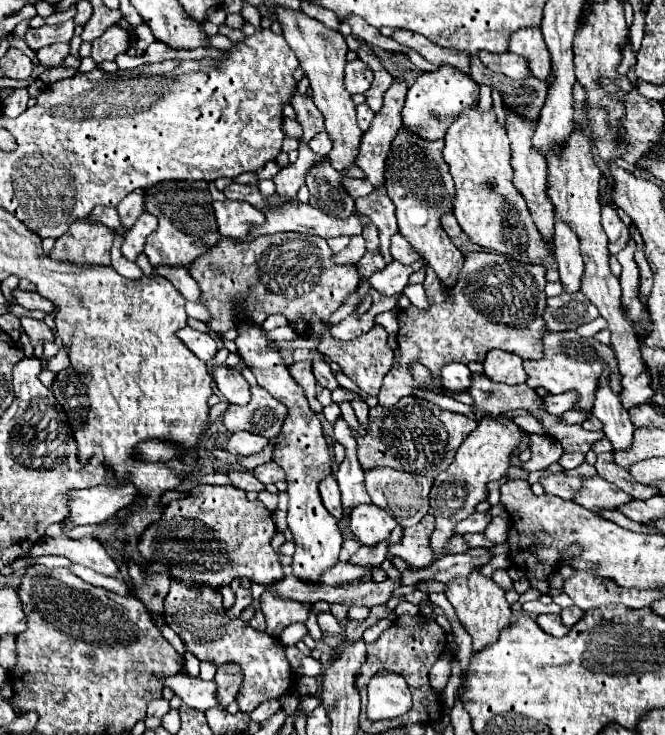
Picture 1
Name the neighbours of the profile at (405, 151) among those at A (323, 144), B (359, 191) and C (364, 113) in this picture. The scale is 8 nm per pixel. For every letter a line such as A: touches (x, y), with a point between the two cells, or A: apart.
A: apart
B: touches (387, 155)
C: apart

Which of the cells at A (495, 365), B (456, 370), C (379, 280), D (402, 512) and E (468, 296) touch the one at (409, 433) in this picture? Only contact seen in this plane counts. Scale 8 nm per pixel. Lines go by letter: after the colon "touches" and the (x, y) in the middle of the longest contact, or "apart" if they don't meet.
A: apart
B: apart
C: apart
D: touches (400, 470)
E: touches (395, 403)

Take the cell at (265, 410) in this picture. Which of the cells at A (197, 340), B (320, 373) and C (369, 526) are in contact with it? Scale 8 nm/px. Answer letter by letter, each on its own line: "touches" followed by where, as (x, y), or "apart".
A: apart
B: apart
C: apart

